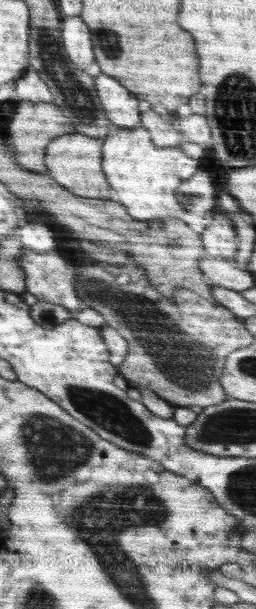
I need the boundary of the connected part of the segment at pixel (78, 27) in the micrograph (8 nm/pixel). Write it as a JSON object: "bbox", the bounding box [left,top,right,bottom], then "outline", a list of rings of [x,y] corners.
{"bbox":[62,16,95,72],"outline":[[[80,16],[63,17],[62,41],[75,70],[85,72],[95,62],[89,28]]]}

